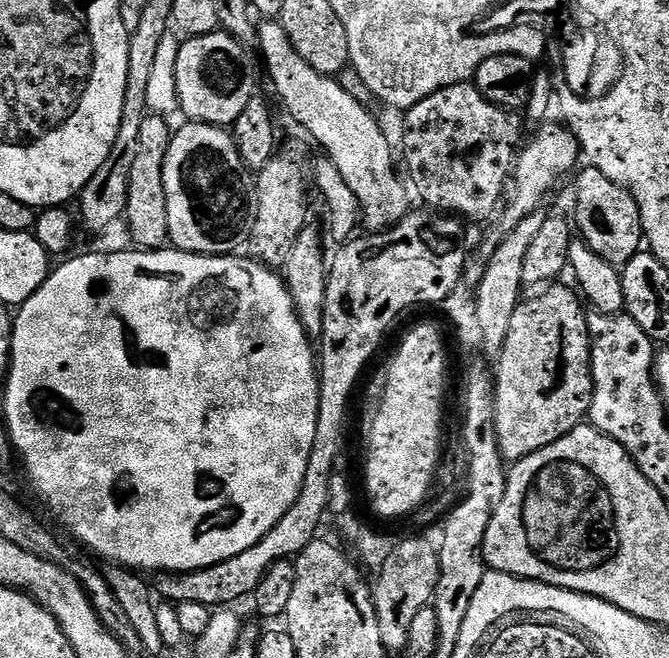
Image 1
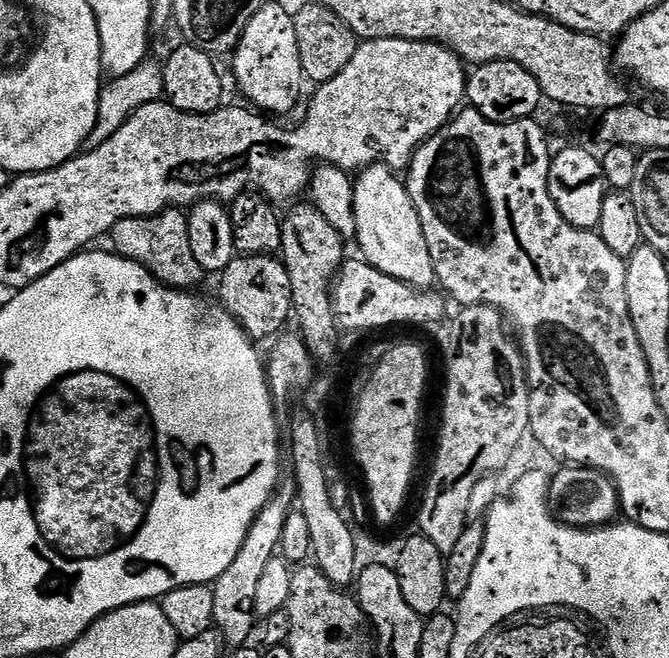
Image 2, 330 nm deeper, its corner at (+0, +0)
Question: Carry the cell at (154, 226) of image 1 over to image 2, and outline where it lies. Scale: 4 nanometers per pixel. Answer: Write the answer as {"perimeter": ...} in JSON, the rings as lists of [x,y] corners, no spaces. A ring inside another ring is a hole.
{"perimeter":[[[169,206],[156,216],[139,216],[133,220],[123,220],[112,227],[111,240],[115,255],[138,262],[155,280],[168,288],[196,290],[206,279],[205,270],[198,266],[198,258],[194,258],[194,250],[190,246],[187,211]]]}

